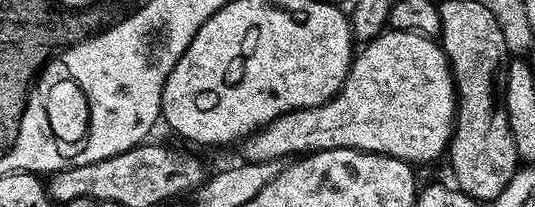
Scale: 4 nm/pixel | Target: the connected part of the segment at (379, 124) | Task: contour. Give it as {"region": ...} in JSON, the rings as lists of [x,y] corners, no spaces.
{"region":[[[390,29],[383,31],[373,41],[365,42],[350,62],[350,70],[340,91],[323,105],[297,109],[269,121],[263,129],[251,133],[241,142],[242,161],[280,161],[299,155],[319,153],[325,149],[359,149],[365,153],[379,153],[409,161],[421,167],[425,161],[434,161],[447,152],[450,137],[454,134],[456,90],[450,61],[435,38],[412,31]]]}

